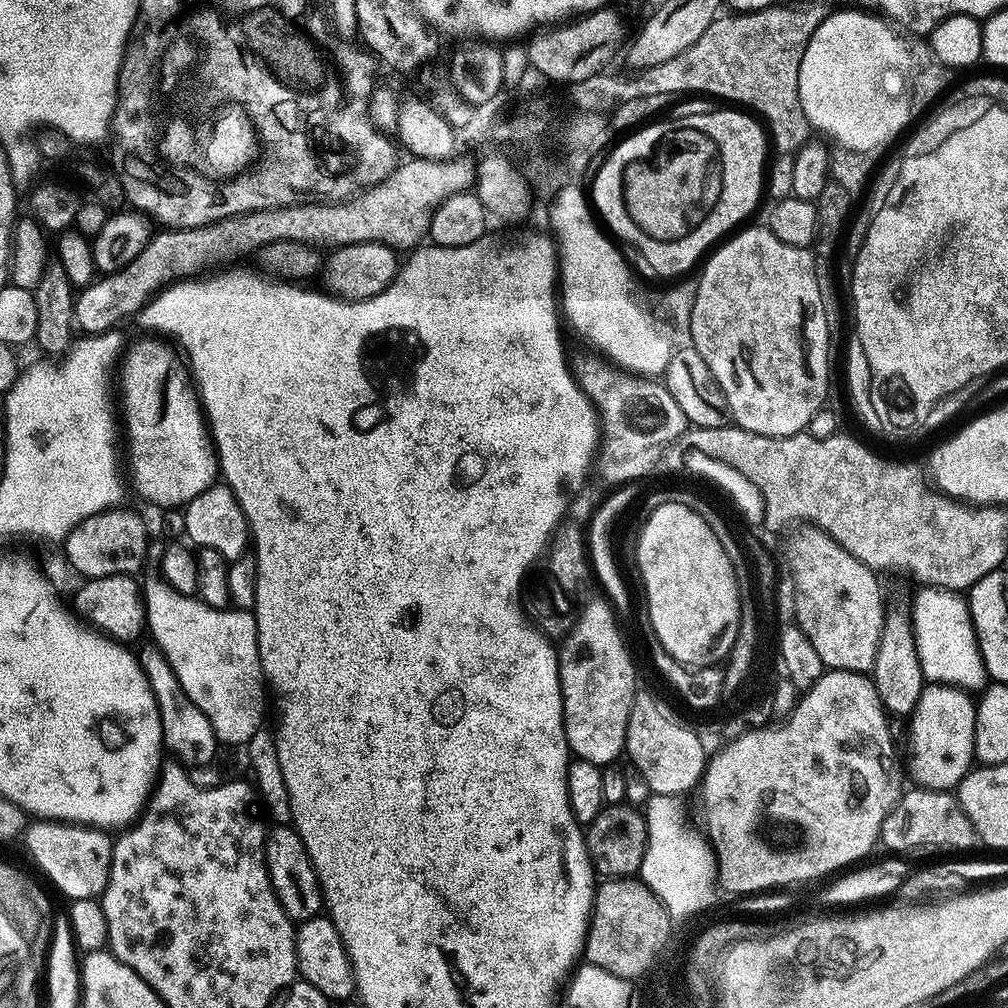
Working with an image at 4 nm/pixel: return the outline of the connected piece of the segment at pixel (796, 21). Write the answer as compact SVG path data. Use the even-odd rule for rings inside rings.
M764 8L761 12L742 12L717 15L710 26L706 26L706 34L694 42L694 46L686 46L682 54L674 54L670 62L662 62L658 66L643 68L632 74L629 80L619 80L616 76L601 74L584 80L584 88L580 88L580 96L592 96L592 100L584 100L584 104L598 104L603 110L612 110L619 104L625 104L638 98L658 96L676 96L679 92L705 92L708 96L721 96L724 100L733 100L733 105L743 106L751 110L766 125L770 133L770 144L780 154L795 154L810 139L810 125L802 108L799 88L800 59L808 45L814 30L826 15L820 8Z

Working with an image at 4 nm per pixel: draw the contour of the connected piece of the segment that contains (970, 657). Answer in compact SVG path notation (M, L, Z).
M924 586L919 591L916 601L914 599L911 601L910 611L912 628L916 631L916 649L918 650L920 665L924 671L925 681L934 684L950 684L953 688L961 690L969 690L968 688L983 689L989 683L990 677L984 668L984 659L976 641L976 631L968 613L967 599L963 595L942 588Z

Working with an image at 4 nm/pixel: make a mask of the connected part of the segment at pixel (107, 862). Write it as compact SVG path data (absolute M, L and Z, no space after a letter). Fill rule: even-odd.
M36 822L31 825L27 829L26 839L28 838L28 852L30 855L36 859L36 864L41 868L42 871L45 872L46 875L52 879L52 884L57 888L58 891L61 892L62 895L68 896L67 899L69 901L74 900L95 900L97 898L103 897L104 888L108 885L108 875L112 870L112 850L114 847L113 841L110 839L108 841L107 836L109 836L105 831L95 830L90 826L75 826L73 824L69 824L67 822Z

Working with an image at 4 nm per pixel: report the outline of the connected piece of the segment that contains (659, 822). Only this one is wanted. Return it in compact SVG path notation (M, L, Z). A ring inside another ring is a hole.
M653 793L644 806L647 822L647 848L643 855L639 877L653 894L659 898L673 921L686 920L710 907L718 893L719 867L711 841L692 824L684 820L685 808L679 797Z

